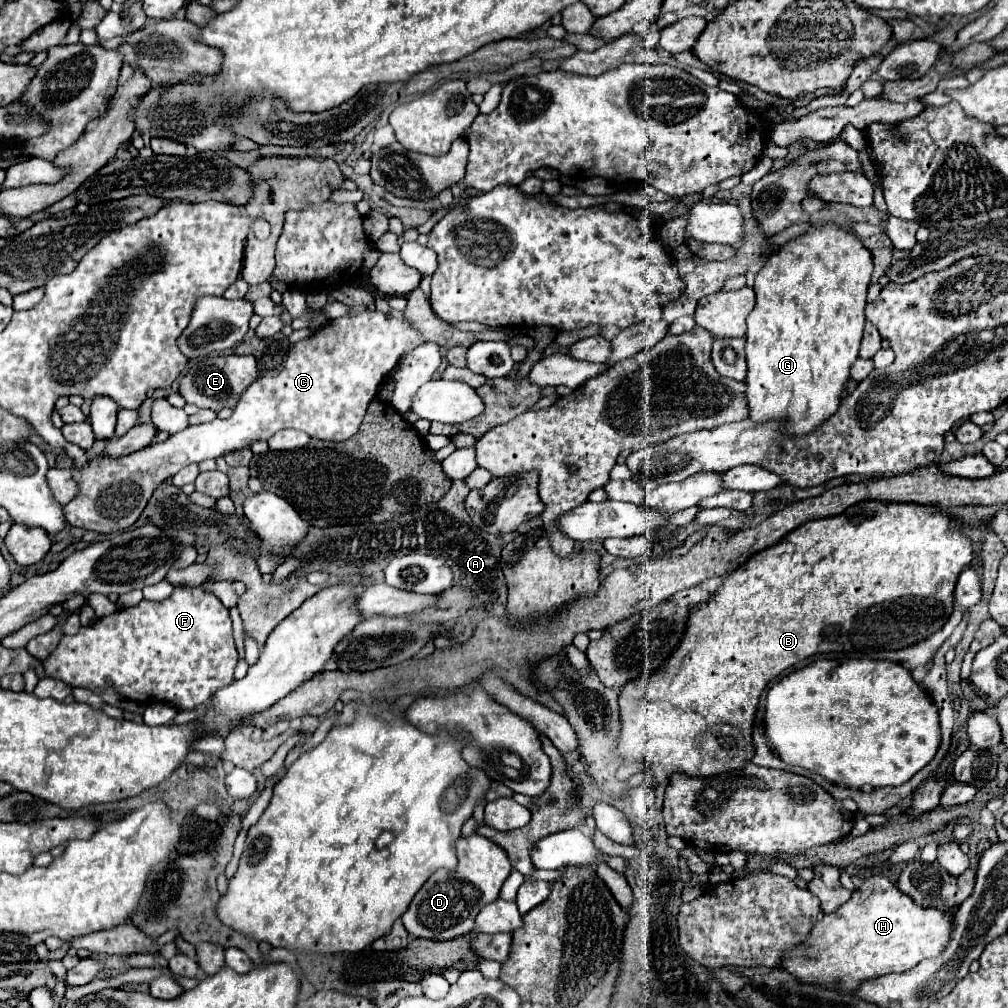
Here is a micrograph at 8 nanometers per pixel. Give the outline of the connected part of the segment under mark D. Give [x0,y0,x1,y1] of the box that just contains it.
[403,834,511,940]

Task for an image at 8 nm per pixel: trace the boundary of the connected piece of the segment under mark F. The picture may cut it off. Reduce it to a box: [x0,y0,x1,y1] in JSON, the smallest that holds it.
[41,586,239,710]

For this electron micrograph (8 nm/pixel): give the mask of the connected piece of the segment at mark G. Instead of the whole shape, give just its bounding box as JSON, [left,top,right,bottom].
[747,224,873,434]

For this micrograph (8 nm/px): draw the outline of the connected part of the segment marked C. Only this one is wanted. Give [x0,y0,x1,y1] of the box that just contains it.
[65,310,423,534]

